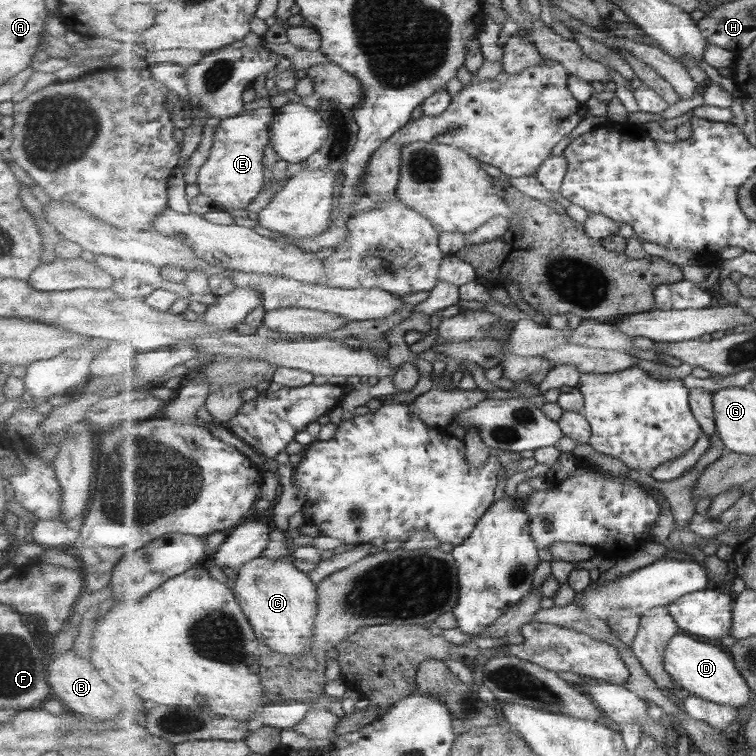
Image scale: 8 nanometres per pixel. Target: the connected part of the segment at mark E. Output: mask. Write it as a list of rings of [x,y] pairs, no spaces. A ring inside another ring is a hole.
[[[275,104],[220,121],[210,155],[200,168],[197,177],[201,194],[211,198],[211,209],[245,210],[255,200],[255,196],[265,188],[264,150],[270,143],[268,128],[272,124],[274,114]]]

